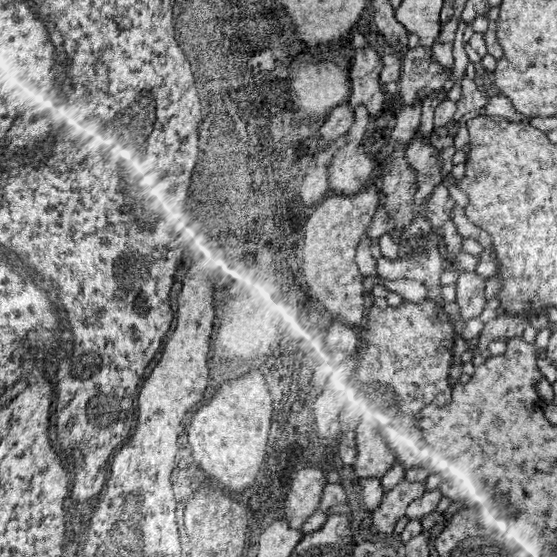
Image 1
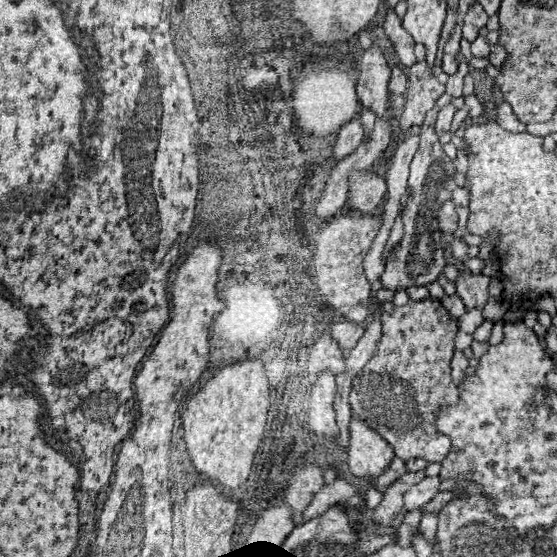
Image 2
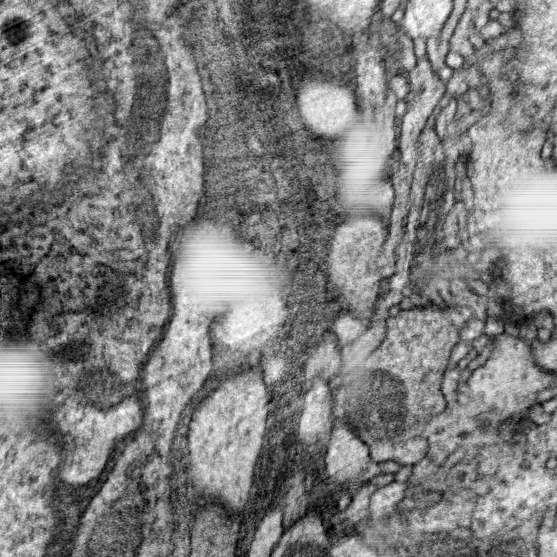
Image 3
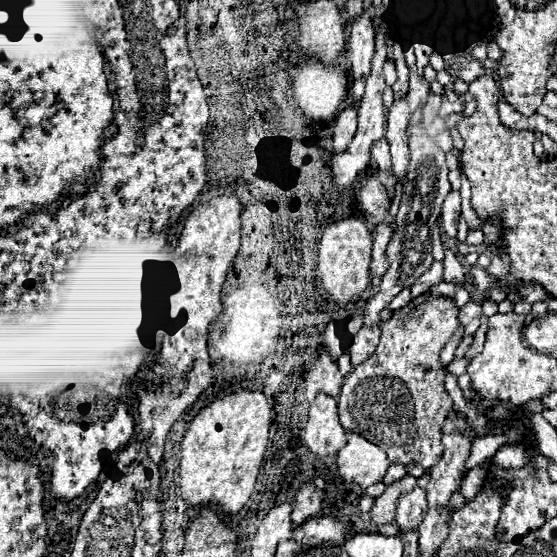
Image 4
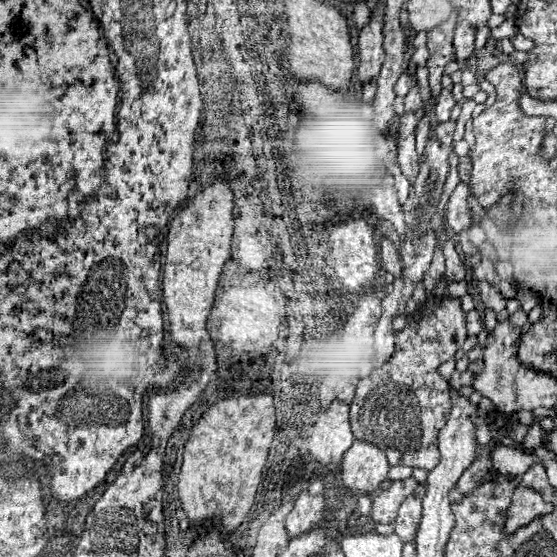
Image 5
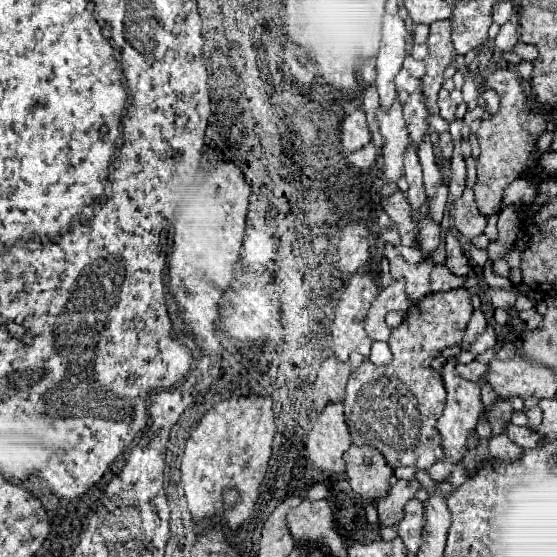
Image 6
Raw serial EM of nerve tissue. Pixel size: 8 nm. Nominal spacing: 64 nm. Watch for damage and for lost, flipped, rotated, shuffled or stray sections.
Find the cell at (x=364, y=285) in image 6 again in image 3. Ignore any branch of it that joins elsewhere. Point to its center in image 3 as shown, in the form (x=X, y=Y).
(x=349, y=327)

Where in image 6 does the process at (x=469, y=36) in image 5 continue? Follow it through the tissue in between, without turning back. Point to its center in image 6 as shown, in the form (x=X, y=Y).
(x=471, y=18)

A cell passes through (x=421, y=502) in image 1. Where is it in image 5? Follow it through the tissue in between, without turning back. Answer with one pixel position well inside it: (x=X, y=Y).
(x=410, y=514)

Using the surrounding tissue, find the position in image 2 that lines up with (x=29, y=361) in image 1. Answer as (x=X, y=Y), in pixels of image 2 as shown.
(x=19, y=375)

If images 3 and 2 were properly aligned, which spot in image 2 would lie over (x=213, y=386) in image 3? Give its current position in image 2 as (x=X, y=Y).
(x=211, y=376)

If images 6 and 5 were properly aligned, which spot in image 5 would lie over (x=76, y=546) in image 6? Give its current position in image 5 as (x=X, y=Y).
(x=69, y=553)

